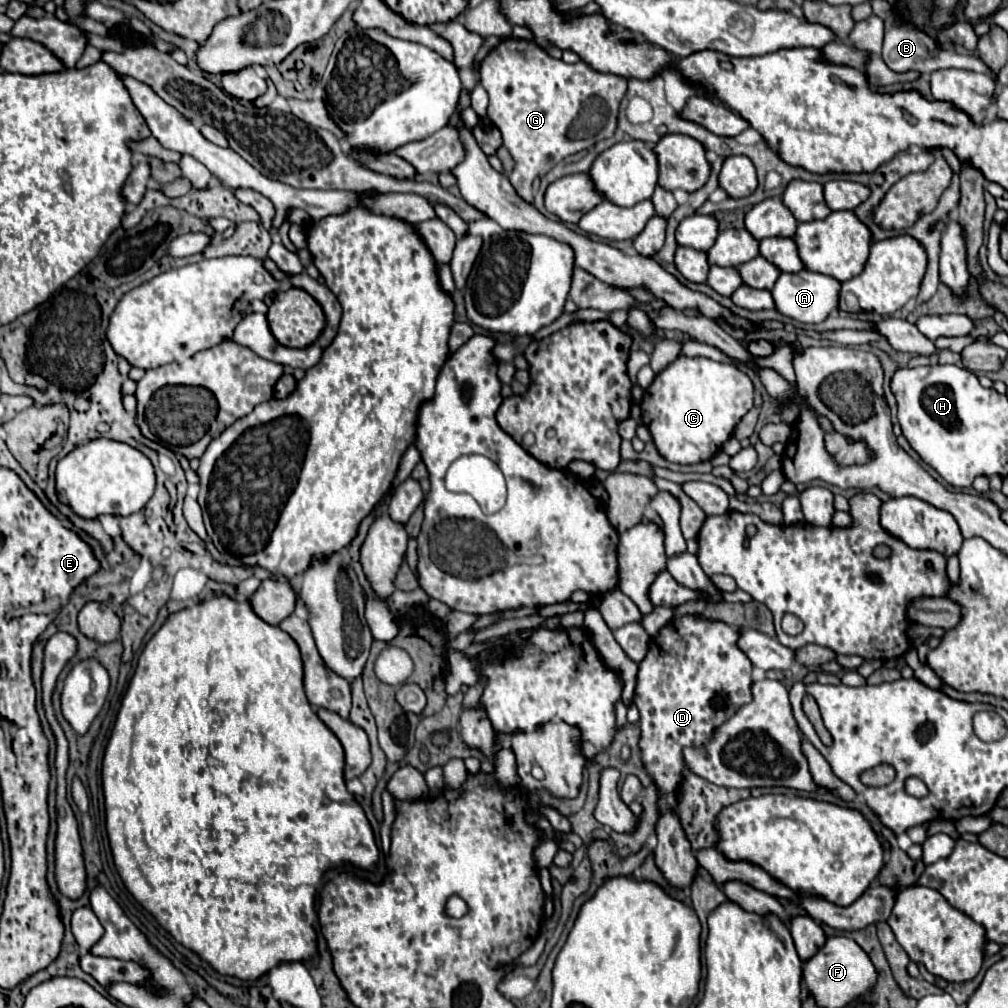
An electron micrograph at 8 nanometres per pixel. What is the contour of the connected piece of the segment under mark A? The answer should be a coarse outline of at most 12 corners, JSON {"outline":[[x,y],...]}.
{"outline":[[812,270],[780,274],[776,310],[816,324],[838,308],[840,282]]}

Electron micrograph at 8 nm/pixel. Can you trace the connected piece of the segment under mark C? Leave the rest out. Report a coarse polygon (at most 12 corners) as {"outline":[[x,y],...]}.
{"outline":[[678,356],[642,398],[676,464],[710,460],[754,406],[734,364]]}

